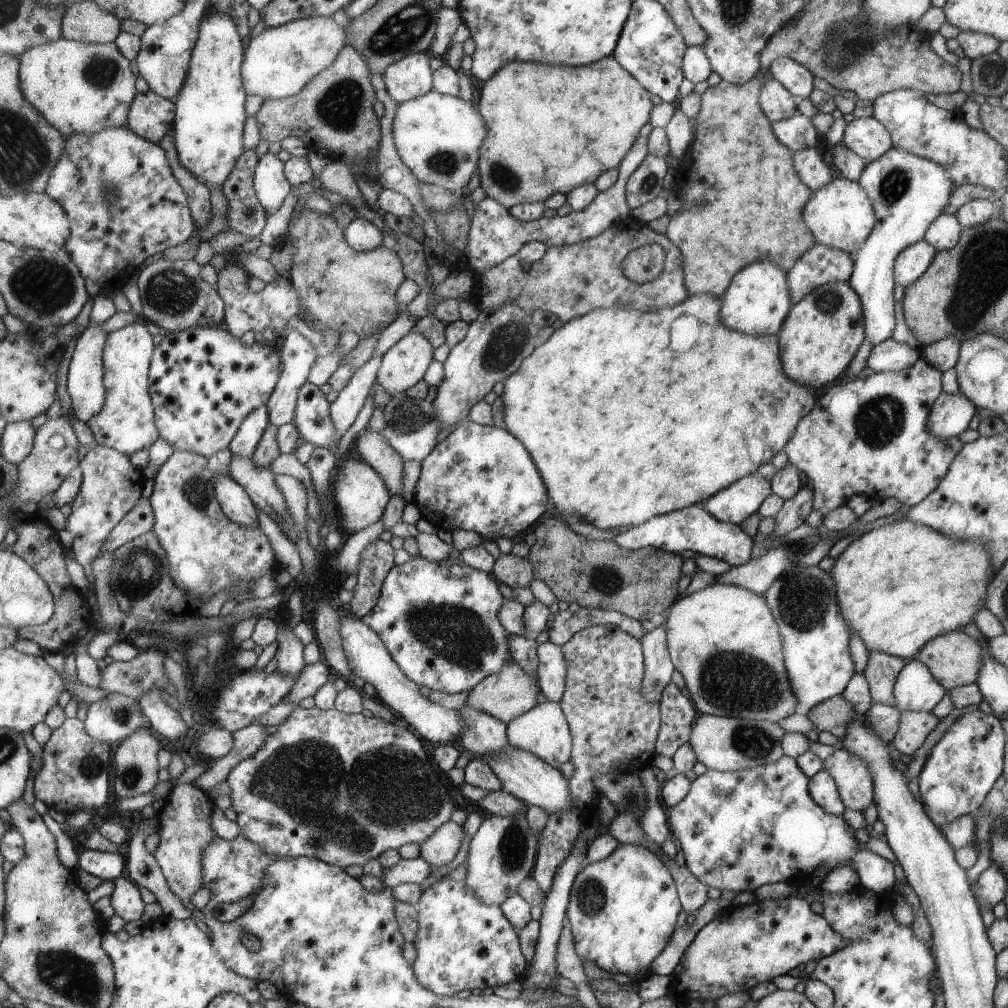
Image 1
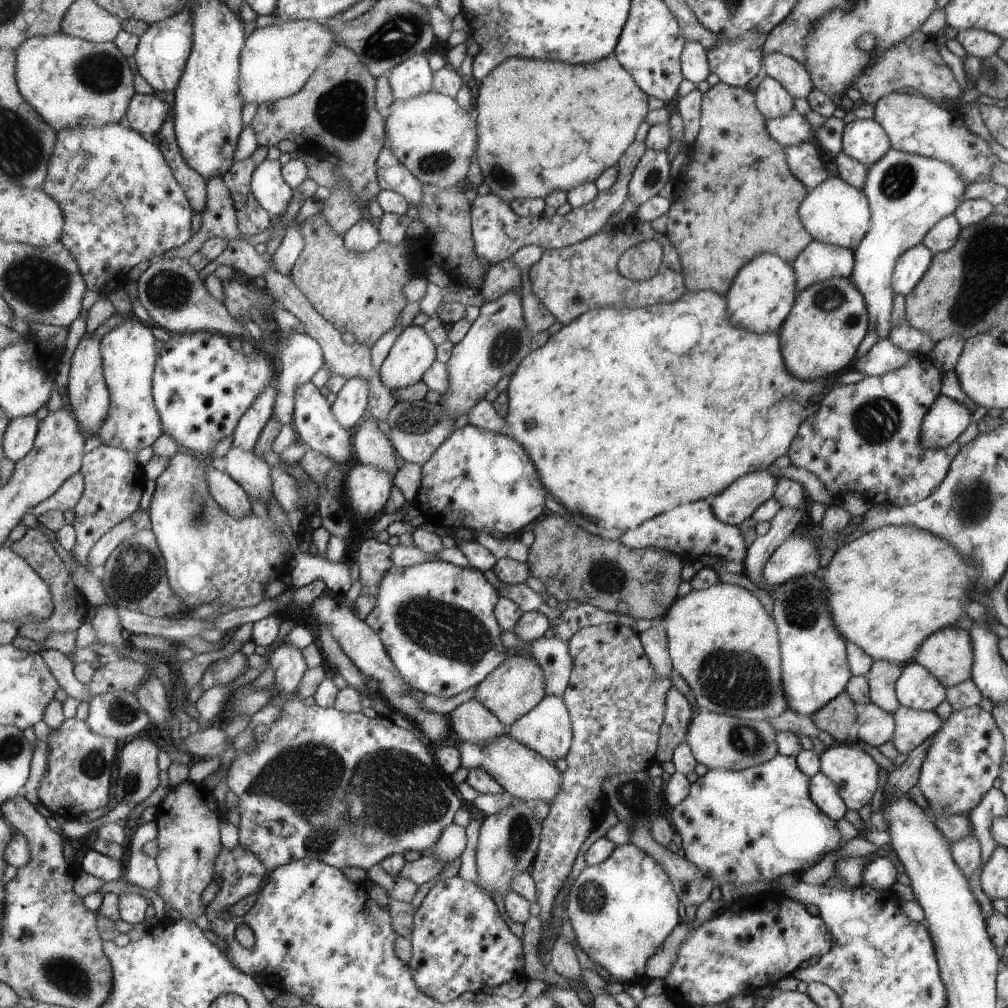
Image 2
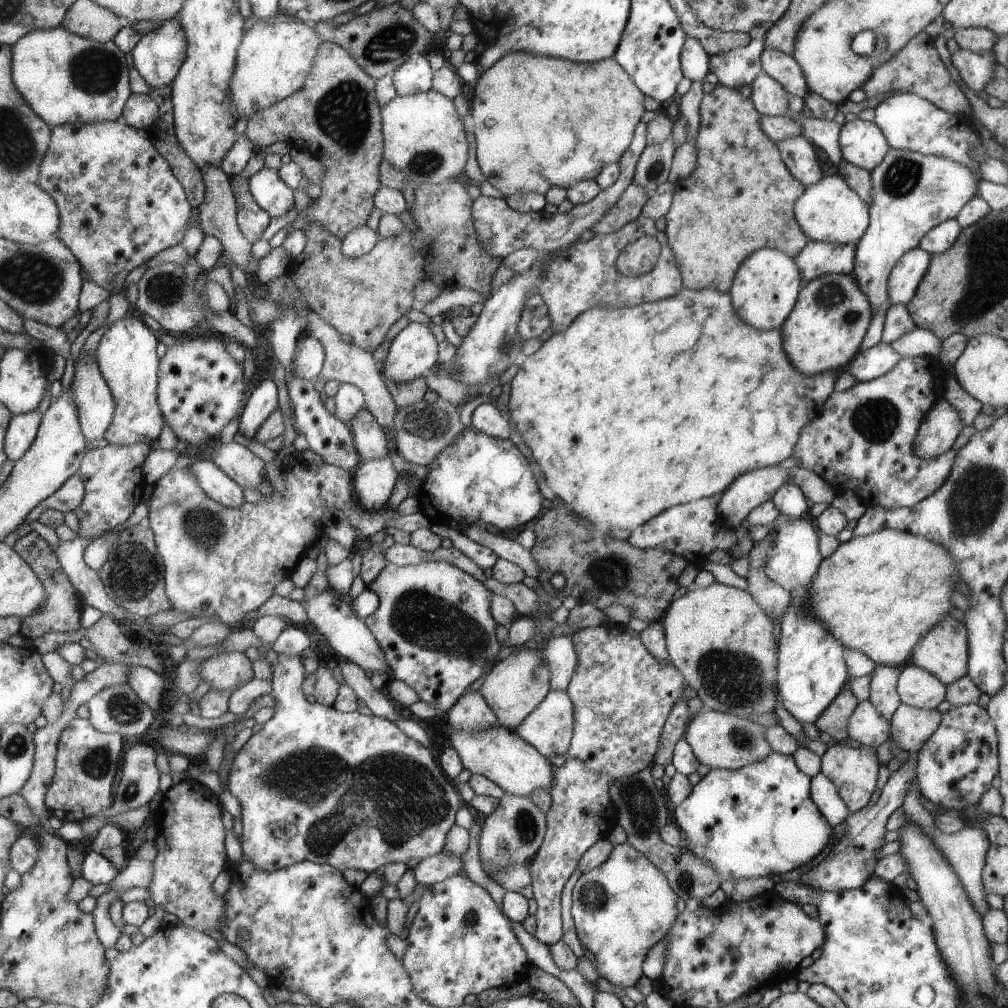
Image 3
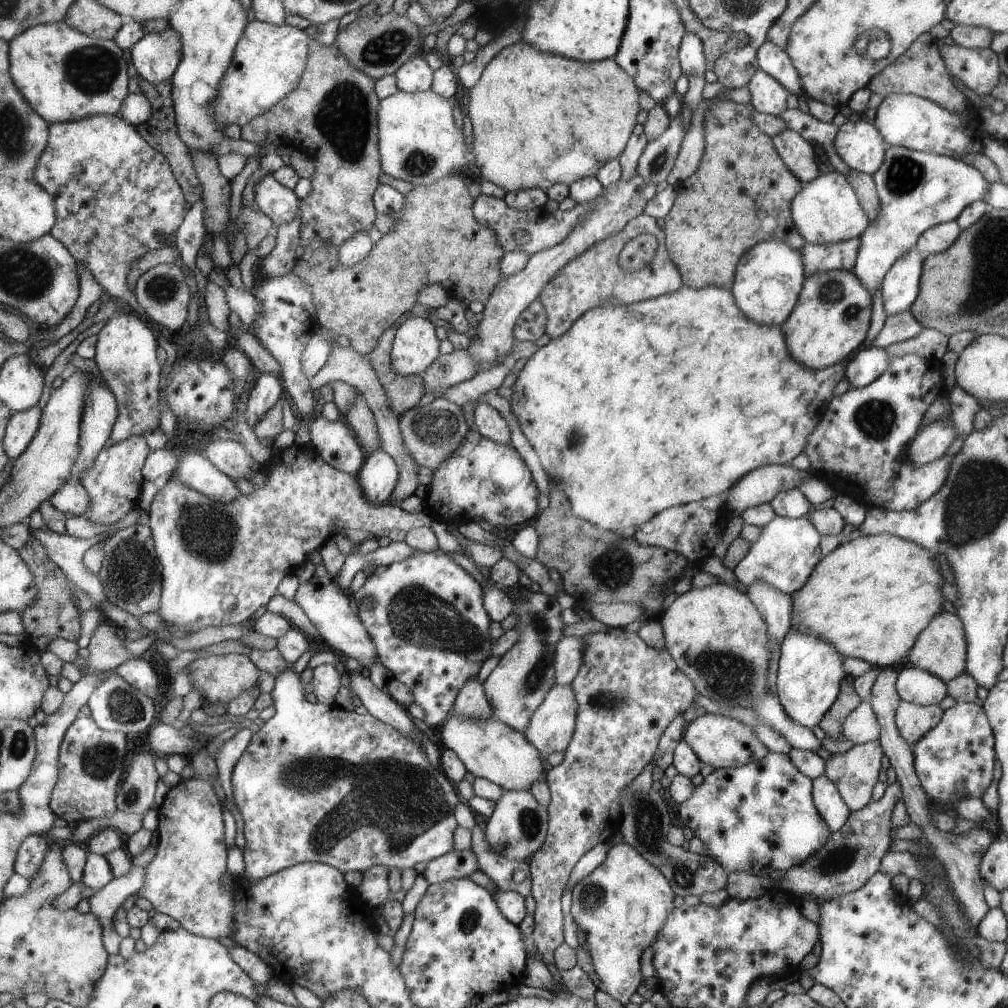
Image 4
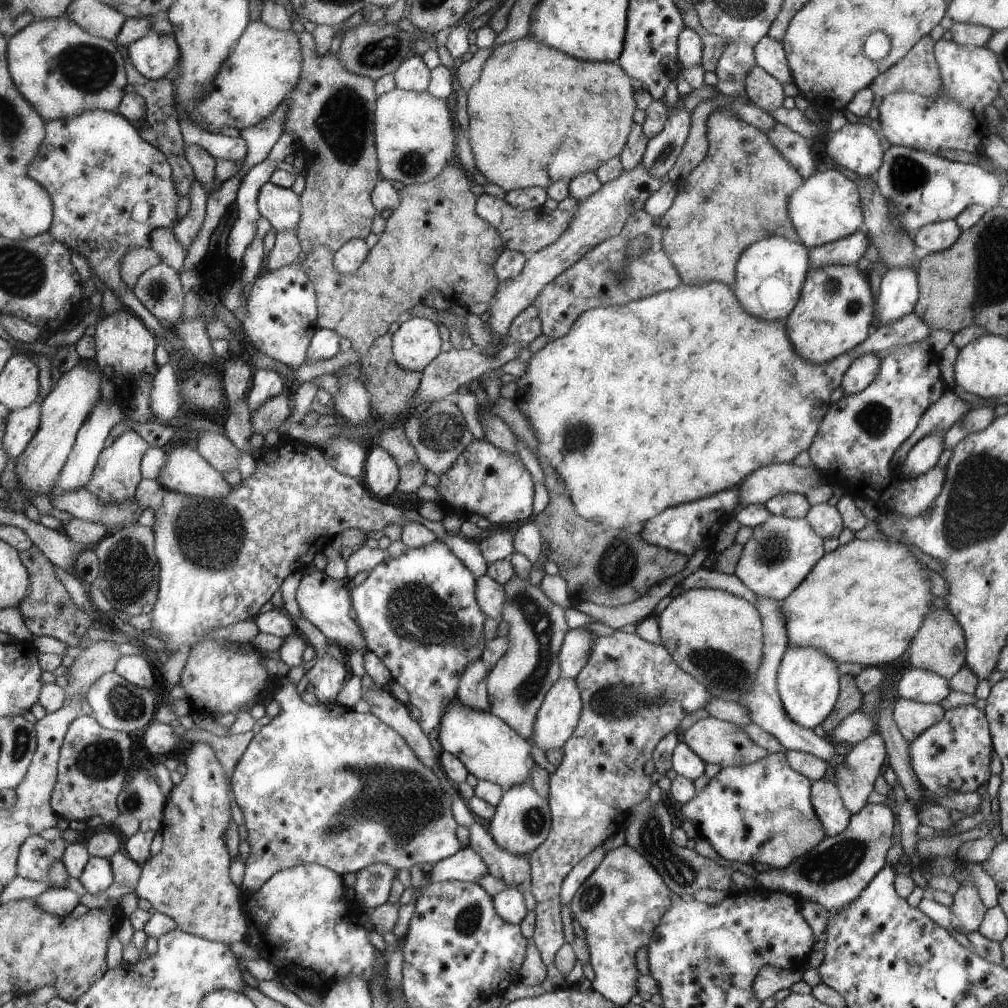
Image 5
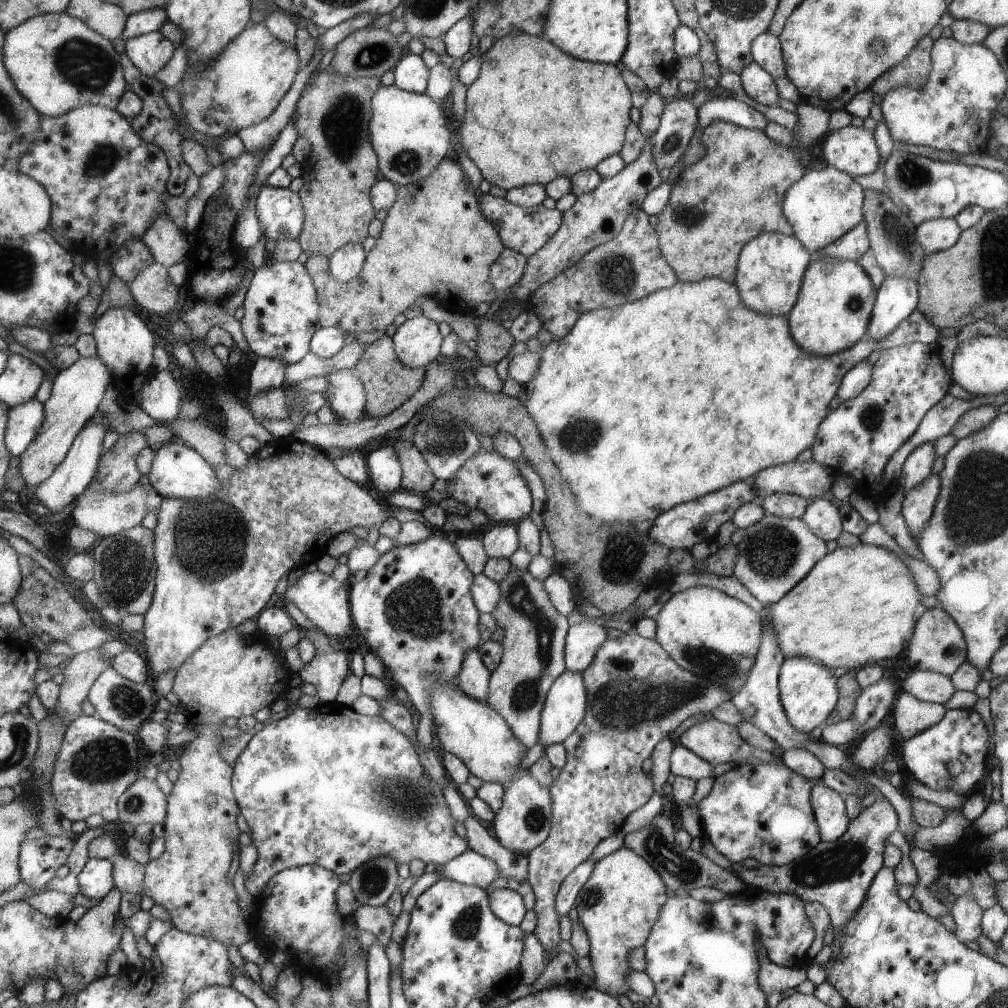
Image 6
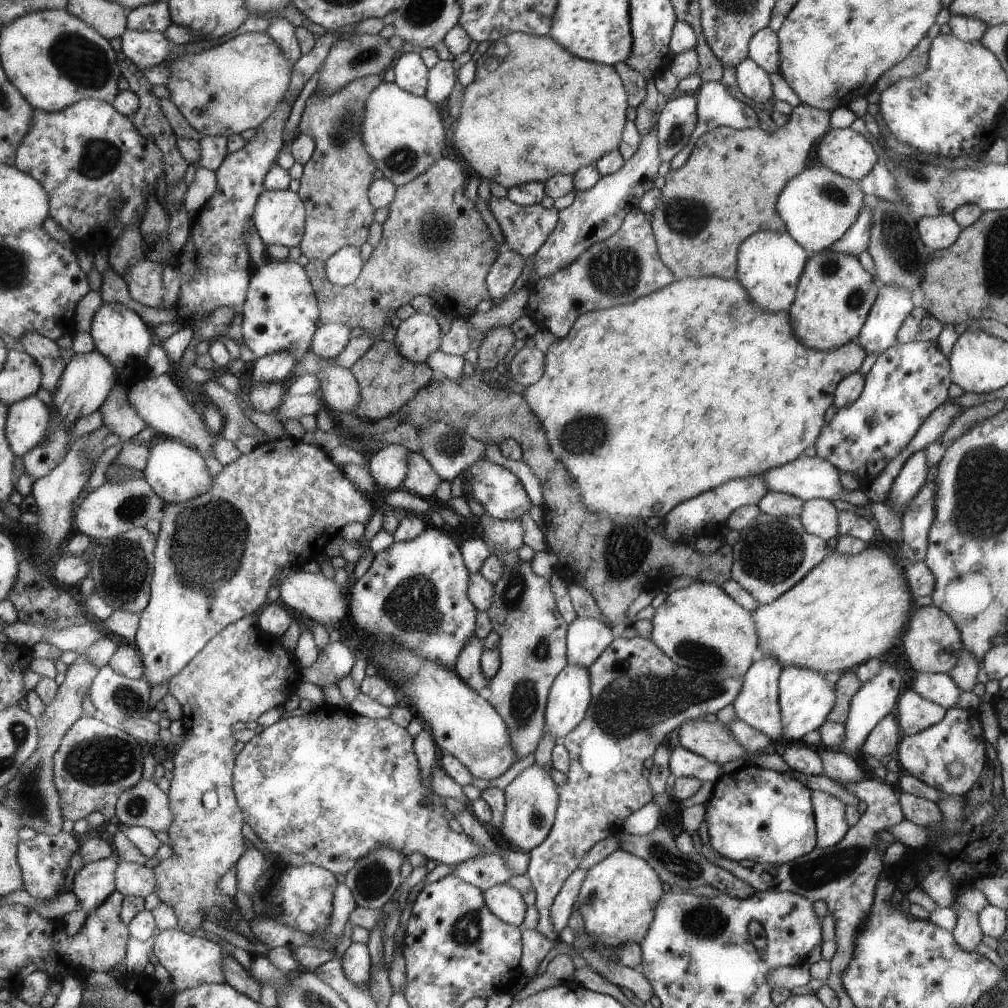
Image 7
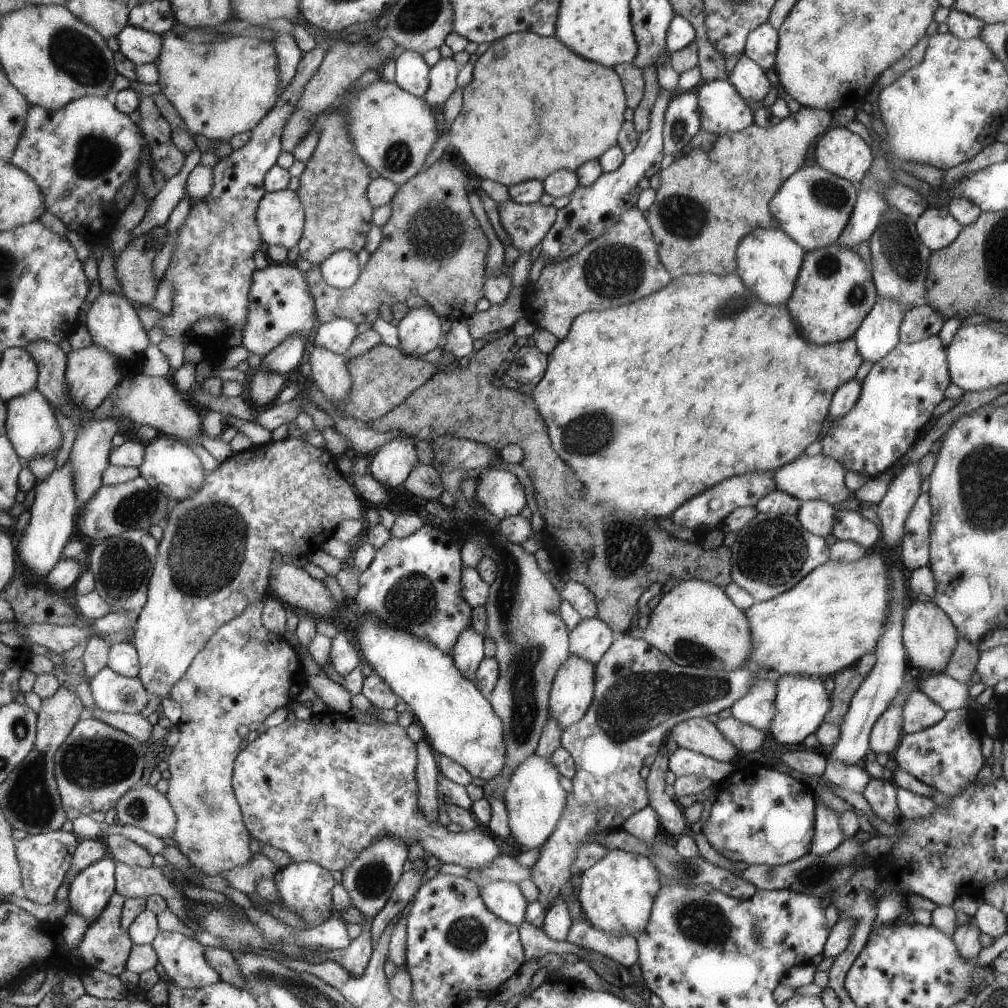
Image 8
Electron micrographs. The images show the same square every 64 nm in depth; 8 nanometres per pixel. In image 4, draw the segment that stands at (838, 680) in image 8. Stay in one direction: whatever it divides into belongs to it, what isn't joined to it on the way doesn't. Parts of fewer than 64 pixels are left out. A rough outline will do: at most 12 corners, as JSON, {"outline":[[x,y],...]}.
{"outline":[[852,676],[818,724],[832,739],[841,739],[843,724],[864,702]]}

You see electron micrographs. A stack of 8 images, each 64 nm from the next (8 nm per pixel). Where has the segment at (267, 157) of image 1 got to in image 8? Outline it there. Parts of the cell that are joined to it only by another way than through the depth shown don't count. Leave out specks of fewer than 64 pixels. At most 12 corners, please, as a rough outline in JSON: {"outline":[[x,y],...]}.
{"outline":[[267,193],[257,224],[267,246],[297,247],[305,227],[301,198]]}

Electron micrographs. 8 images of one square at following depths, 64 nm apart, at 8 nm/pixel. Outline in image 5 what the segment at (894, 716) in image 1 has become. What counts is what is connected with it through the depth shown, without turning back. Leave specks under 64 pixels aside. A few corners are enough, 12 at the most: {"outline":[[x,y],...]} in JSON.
{"outline":[[858,710],[826,738],[838,745],[857,744],[878,732],[874,717]]}

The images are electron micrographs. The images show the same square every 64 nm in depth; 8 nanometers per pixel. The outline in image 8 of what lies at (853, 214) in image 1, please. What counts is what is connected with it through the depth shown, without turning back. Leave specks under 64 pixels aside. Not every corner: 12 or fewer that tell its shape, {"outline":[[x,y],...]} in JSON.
{"outline":[[803,166],[770,200],[805,251],[840,240],[858,186]]}

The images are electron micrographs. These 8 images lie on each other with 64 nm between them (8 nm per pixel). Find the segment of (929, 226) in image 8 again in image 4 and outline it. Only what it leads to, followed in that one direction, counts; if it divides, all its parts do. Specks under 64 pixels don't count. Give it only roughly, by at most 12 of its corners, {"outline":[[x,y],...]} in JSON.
{"outline":[[955,220],[928,228],[914,249],[925,256],[947,250],[961,234]]}

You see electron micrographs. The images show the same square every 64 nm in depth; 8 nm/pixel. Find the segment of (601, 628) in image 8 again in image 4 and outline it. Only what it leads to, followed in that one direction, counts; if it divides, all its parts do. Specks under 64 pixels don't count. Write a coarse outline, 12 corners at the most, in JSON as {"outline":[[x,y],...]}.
{"outline":[[563,636],[555,651],[557,684],[571,684],[583,664],[583,638]]}

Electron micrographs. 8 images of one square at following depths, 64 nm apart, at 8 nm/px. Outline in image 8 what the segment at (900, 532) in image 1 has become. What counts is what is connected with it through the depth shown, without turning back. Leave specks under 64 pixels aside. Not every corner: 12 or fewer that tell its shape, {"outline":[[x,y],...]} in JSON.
{"outline":[[828,560],[745,609],[746,666],[827,678],[874,653],[889,570]]}

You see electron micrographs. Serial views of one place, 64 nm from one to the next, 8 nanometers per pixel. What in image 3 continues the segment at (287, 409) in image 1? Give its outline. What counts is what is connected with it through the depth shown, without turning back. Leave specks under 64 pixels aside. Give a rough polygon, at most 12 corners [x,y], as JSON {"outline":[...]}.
{"outline":[[305,337],[296,346],[292,372],[312,381],[325,366],[324,344]]}

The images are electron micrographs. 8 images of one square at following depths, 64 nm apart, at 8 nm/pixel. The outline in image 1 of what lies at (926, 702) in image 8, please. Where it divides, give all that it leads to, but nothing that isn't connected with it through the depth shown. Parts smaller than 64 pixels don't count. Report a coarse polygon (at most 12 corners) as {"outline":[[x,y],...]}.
{"outline":[[900,711],[891,741],[911,756],[940,723],[933,713]]}

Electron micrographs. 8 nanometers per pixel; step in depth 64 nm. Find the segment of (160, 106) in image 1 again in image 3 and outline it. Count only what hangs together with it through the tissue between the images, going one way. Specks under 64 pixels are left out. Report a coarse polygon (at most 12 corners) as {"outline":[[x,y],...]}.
{"outline":[[134,93],[123,121],[142,132],[161,109],[151,96]]}

